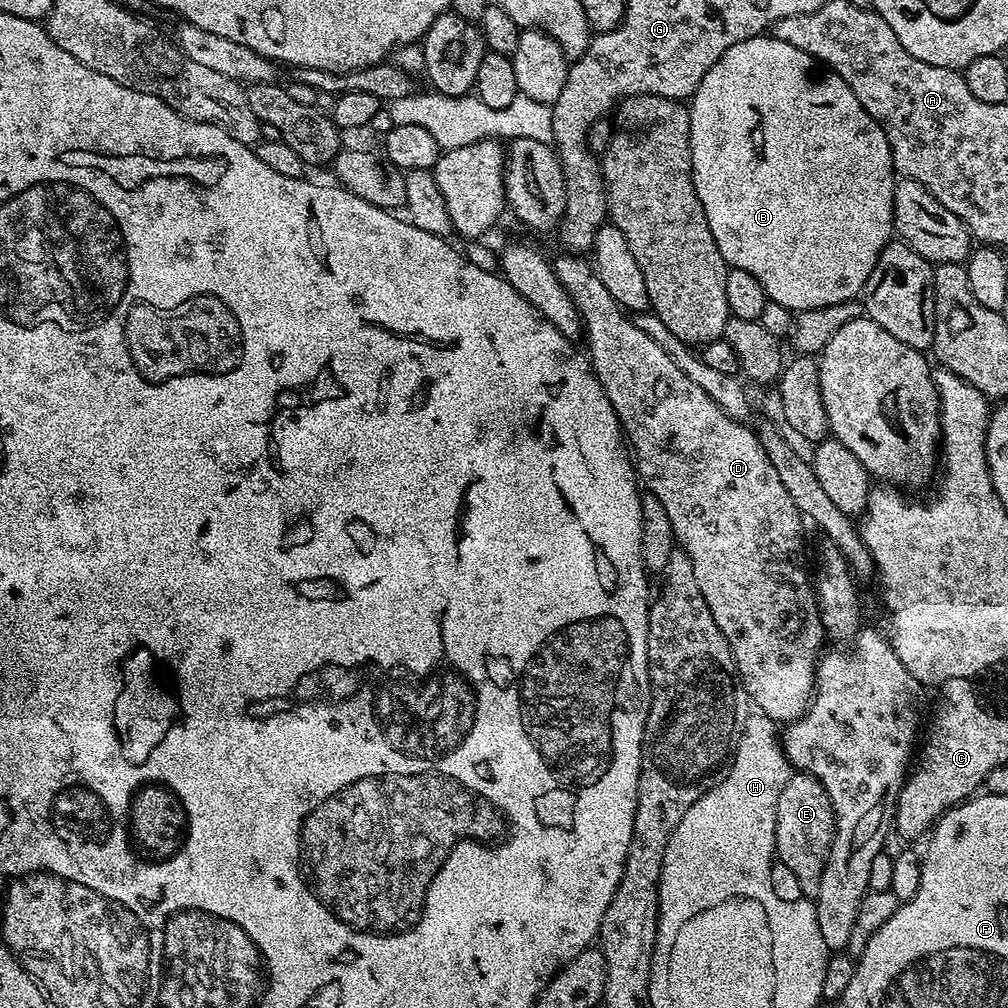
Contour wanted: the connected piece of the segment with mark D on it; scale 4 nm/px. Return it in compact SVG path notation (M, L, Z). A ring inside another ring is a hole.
M560 266L556 268L556 277L558 282L562 282L566 294L570 294L570 298L578 310L583 339L588 339L586 352L590 357L592 370L596 373L600 385L604 387L606 398L610 398L610 406L614 406L616 417L620 419L622 436L626 441L636 475L651 496L658 498L658 502L662 502L666 514L670 517L670 526L676 535L676 543L690 558L690 562L694 566L694 579L698 581L698 590L702 590L702 598L706 598L706 606L710 606L710 614L714 614L714 622L718 622L718 630L722 630L722 634L730 646L732 657L736 663L736 673L740 676L745 690L748 691L749 701L755 707L757 704L760 707L757 709L763 715L769 716L770 719L777 722L791 722L800 719L808 711L808 705L812 703L816 691L816 665L819 664L822 649L825 647L823 644L824 640L826 641L826 633L824 623L820 621L820 609L816 606L816 594L813 581L810 579L810 572L804 569L804 560L800 557L800 551L804 548L805 521L800 515L798 506L794 506L793 500L790 499L790 494L786 494L786 489L782 487L782 482L778 479L778 474L774 470L770 458L766 458L766 450L762 450L759 435L753 429L751 432L747 423L727 416L718 406L718 402L714 402L714 398L710 398L710 395L706 394L697 383L692 382L690 378L682 374L681 370L678 370L677 366L674 366L669 355L650 338L650 335L636 328L633 317L621 308L620 303L610 294L610 290L606 290L606 286L602 286L600 275L596 272L595 267L562 268Z

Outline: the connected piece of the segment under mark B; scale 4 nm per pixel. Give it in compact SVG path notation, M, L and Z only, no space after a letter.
M765 34L750 38L746 42L738 42L738 46L730 46L730 50L726 50L726 54L722 54L722 58L718 58L718 62L714 62L714 66L710 66L706 78L702 78L698 90L690 97L688 113L690 114L690 146L692 147L692 181L694 182L694 190L698 194L698 202L702 202L702 210L706 214L706 222L710 226L710 234L714 234L714 242L718 242L718 250L728 267L746 270L746 274L754 274L754 278L758 278L758 282L762 286L764 293L767 294L769 301L775 306L786 306L789 312L793 314L799 314L811 308L834 306L847 300L857 299L863 293L866 278L870 278L870 270L874 270L874 262L878 262L882 250L893 239L894 186L898 176L892 166L890 142L886 138L882 126L874 118L870 118L870 114L866 114L862 102L858 102L858 98L854 98L854 90L850 90L850 86L846 86L846 82L842 82L842 78L837 72L829 72L827 67L821 66L817 61L813 60L810 54L798 50L798 46L790 46L790 42L782 42L771 34Z

